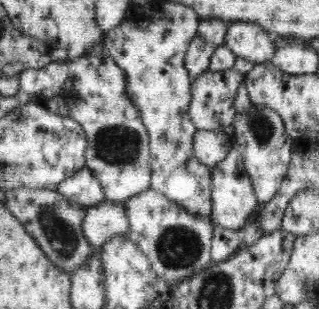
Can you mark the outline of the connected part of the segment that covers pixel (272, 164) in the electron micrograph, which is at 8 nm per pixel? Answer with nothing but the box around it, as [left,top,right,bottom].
[232,104,294,205]

